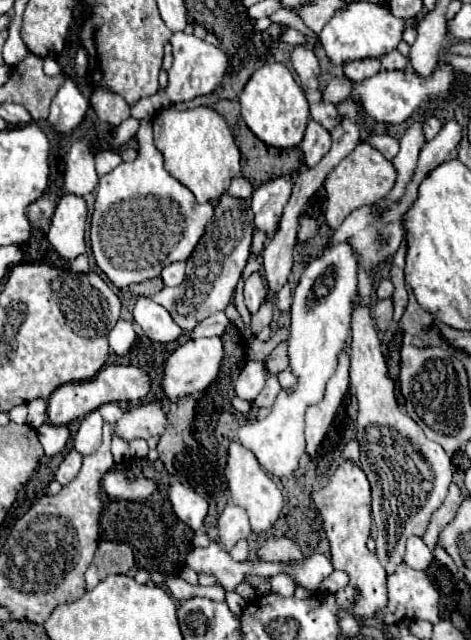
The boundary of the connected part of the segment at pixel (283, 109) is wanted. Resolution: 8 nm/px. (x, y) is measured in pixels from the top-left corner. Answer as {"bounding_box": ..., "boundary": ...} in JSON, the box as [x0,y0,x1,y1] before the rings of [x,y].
{"bounding_box":[239,61,309,147],"boundary":[[[271,61],[255,69],[255,73],[239,95],[239,103],[247,127],[255,135],[259,135],[259,139],[263,139],[267,145],[297,147],[301,143],[309,121],[309,101],[303,89],[297,85],[293,73],[283,63]]]}

